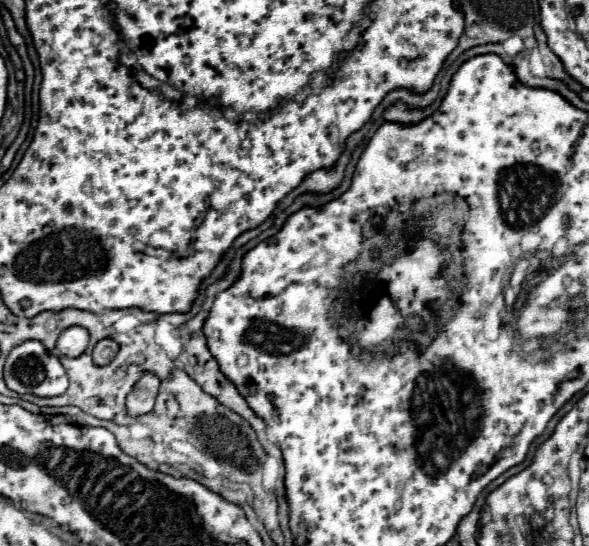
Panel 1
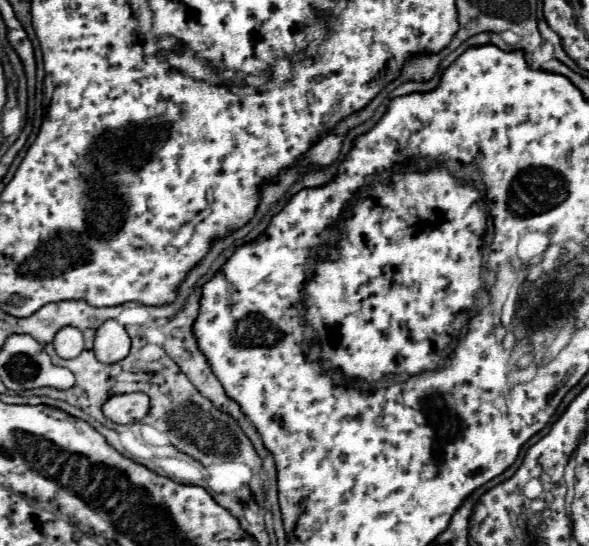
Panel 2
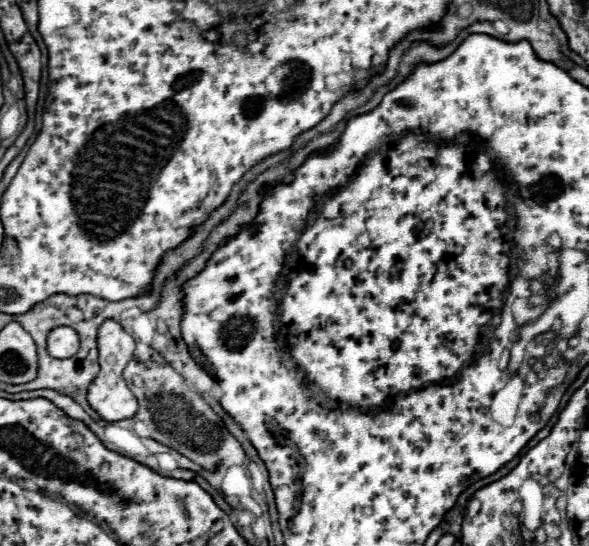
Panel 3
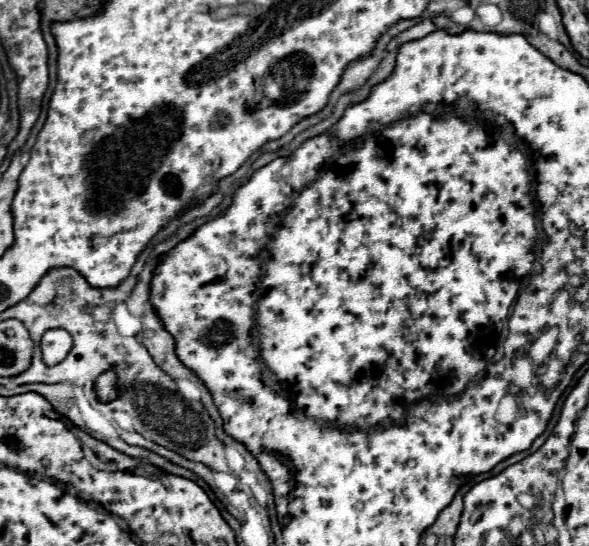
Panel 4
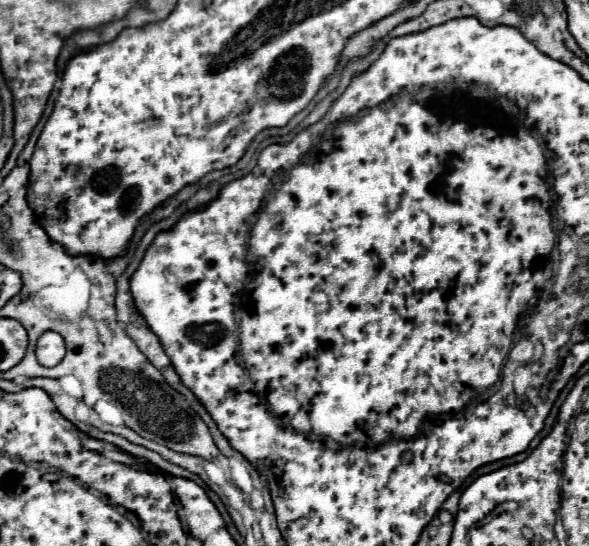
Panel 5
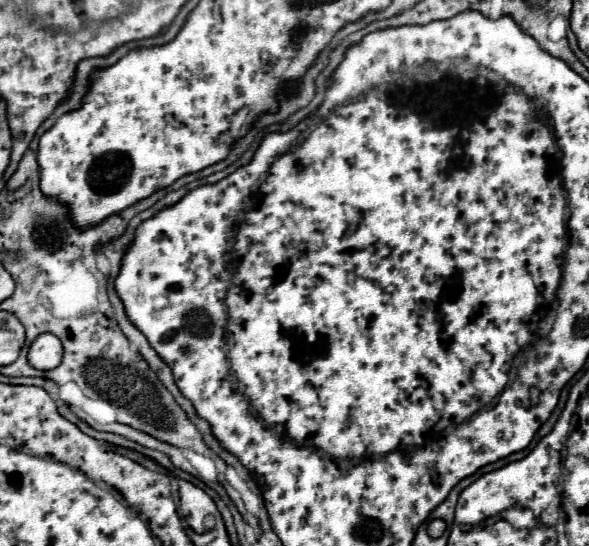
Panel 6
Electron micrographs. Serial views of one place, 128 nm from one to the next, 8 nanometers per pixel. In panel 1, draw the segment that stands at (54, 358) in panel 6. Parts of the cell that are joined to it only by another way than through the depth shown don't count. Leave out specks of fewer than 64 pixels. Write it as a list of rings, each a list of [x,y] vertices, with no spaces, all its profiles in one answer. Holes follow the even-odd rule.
[[[70,326],[60,334],[56,342],[56,352],[60,356],[76,358],[86,350],[86,346],[88,346],[88,330],[82,326]]]

